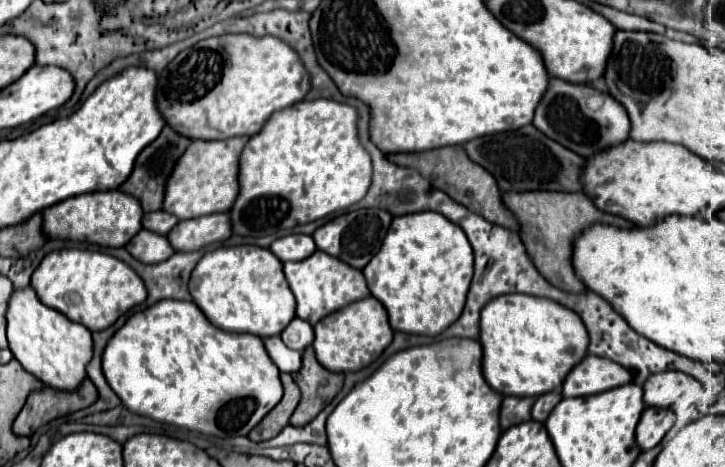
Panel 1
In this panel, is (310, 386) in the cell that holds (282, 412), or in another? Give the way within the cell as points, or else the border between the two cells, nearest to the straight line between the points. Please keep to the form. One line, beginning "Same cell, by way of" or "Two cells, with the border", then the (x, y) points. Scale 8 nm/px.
Two cells, with the border (290, 424), (291, 415), (293, 415), (301, 400), (299, 386), (292, 378), (292, 374)

